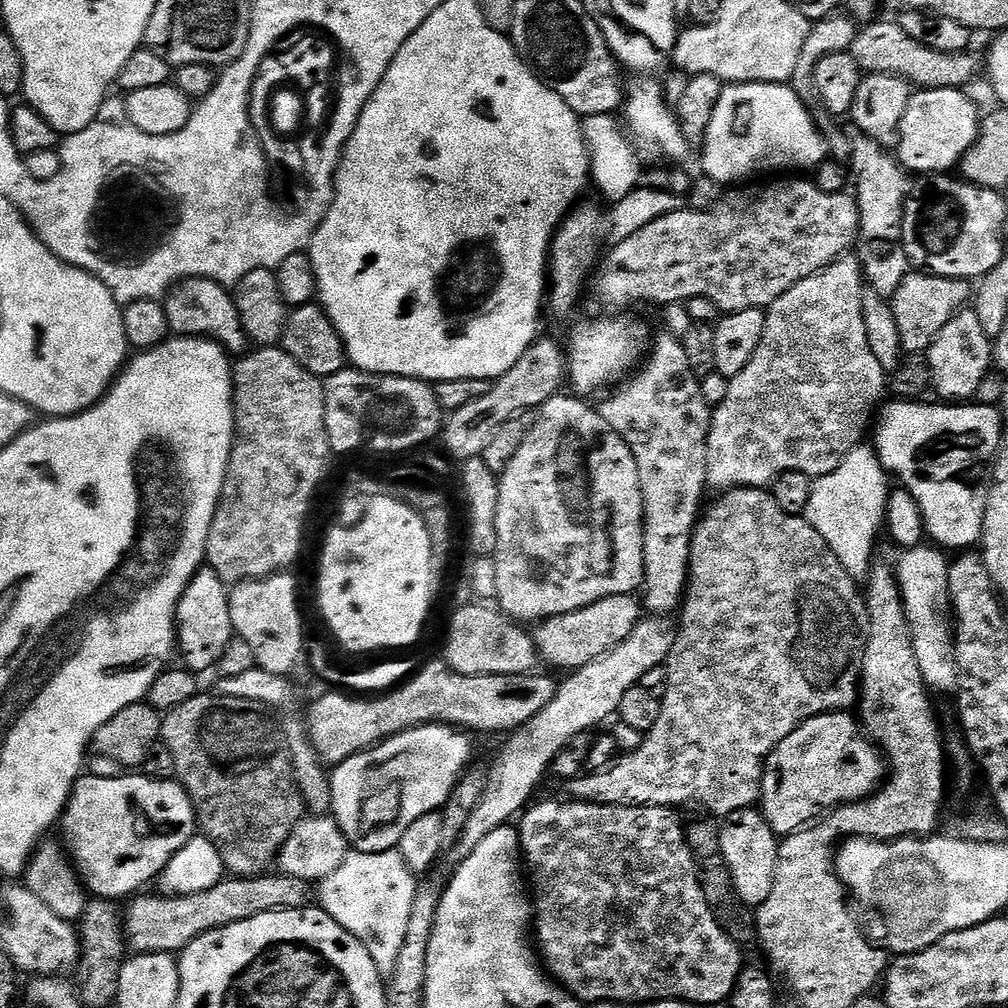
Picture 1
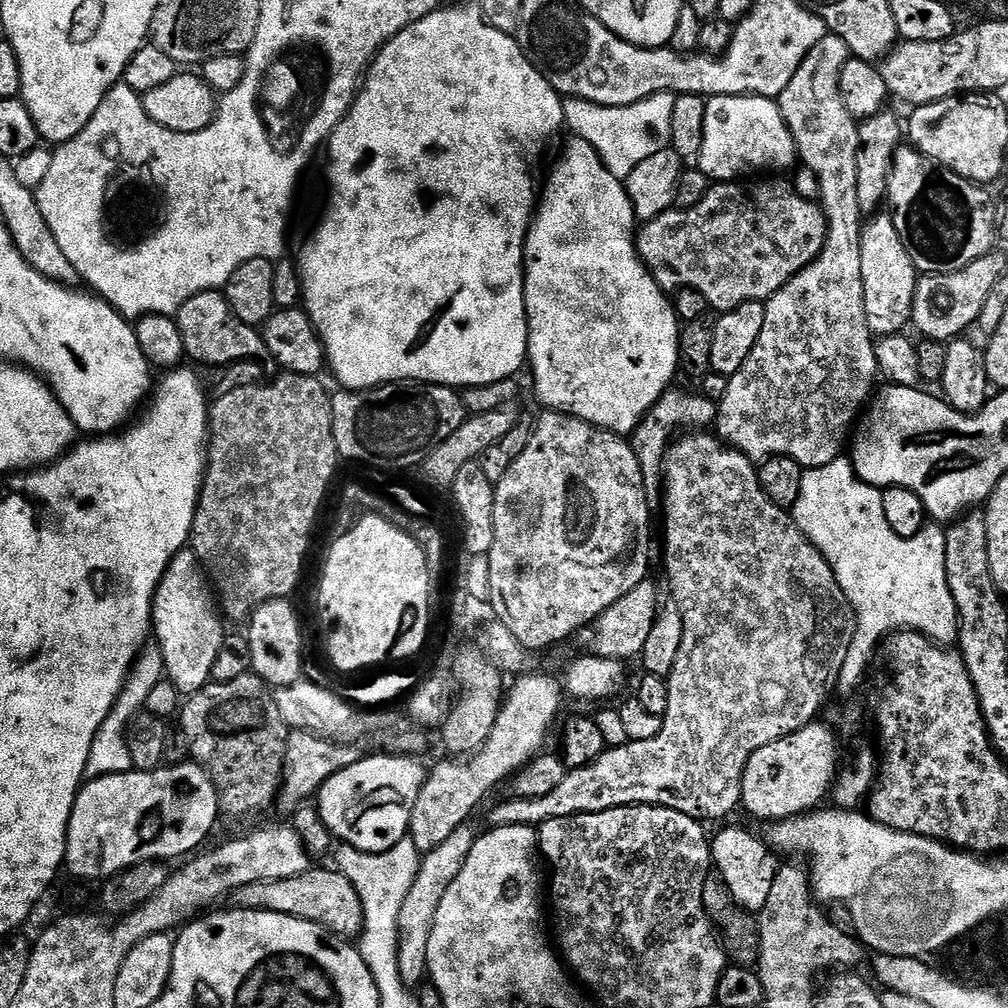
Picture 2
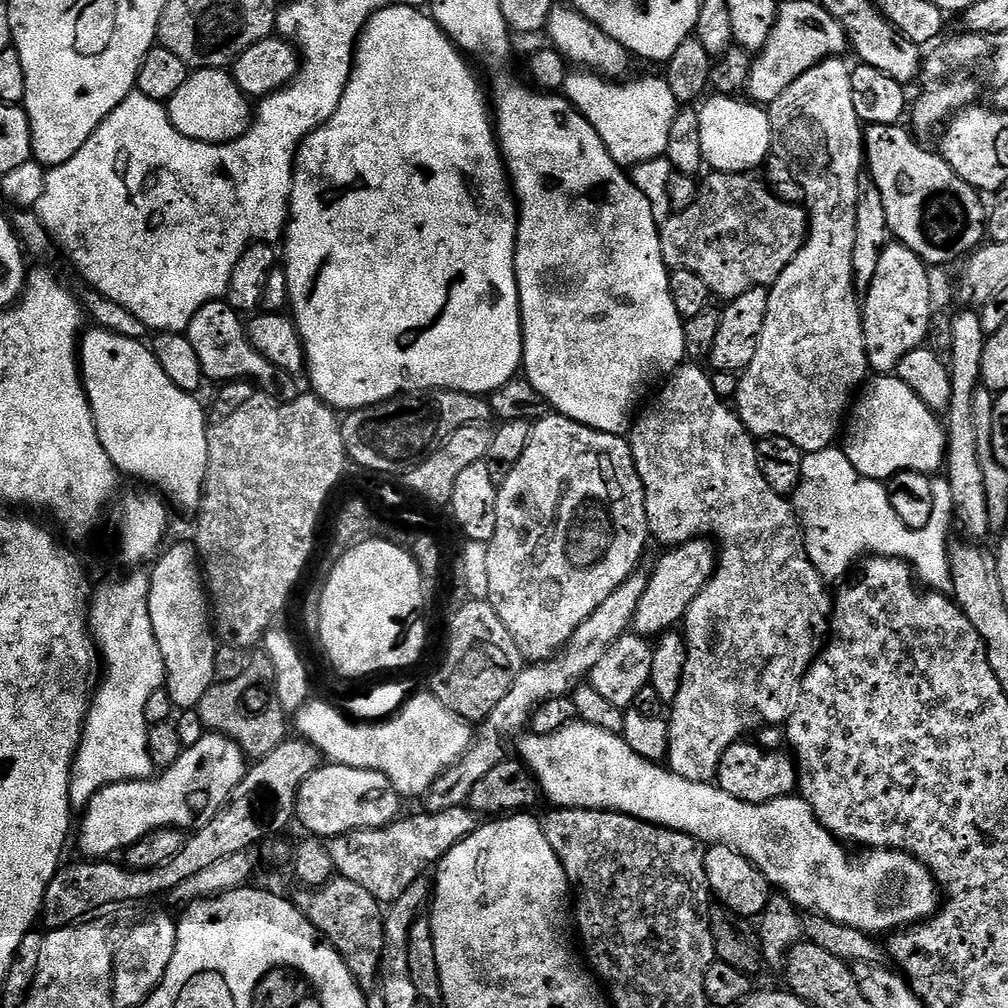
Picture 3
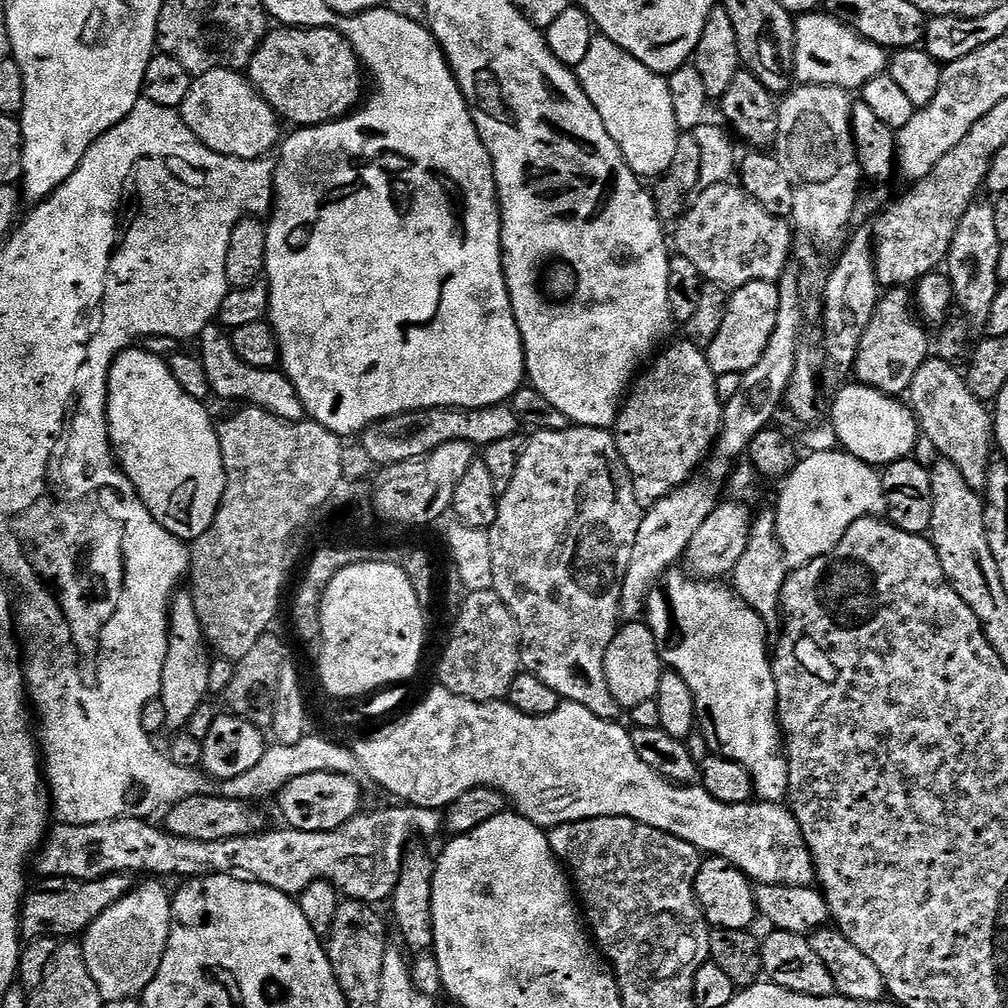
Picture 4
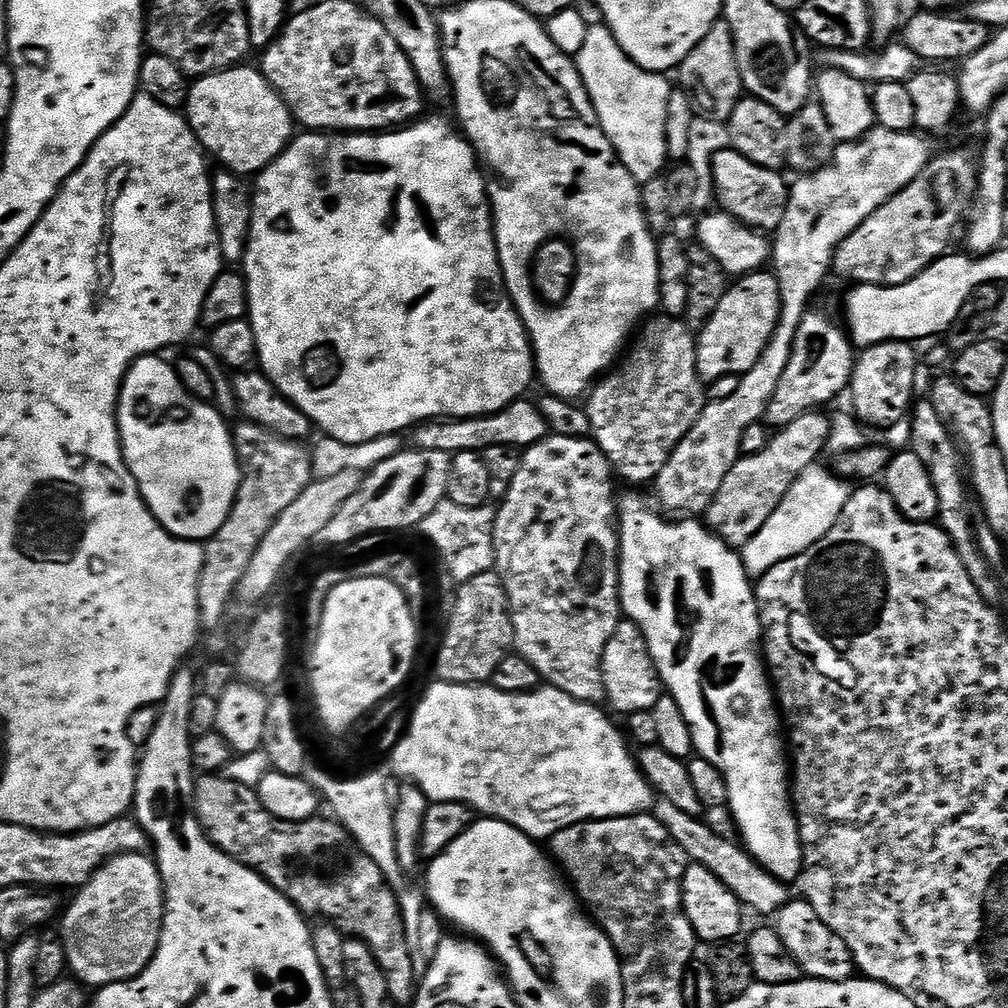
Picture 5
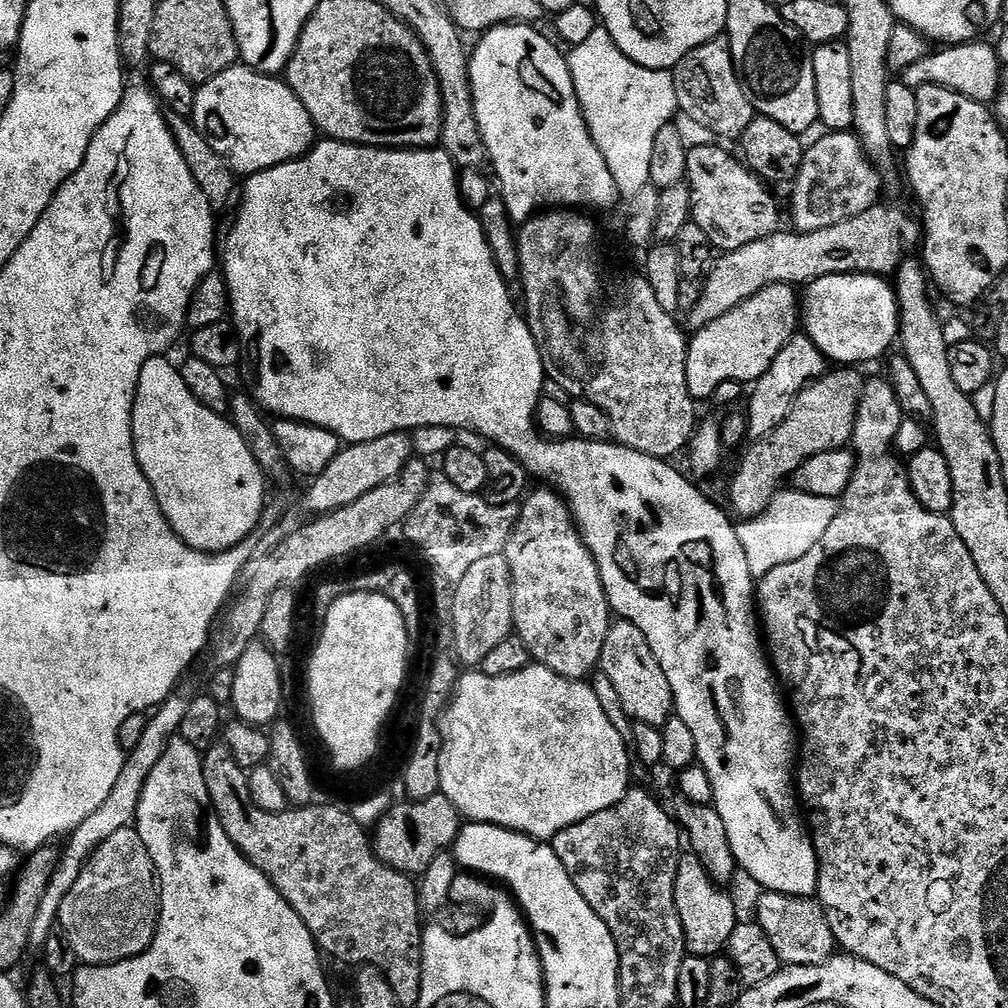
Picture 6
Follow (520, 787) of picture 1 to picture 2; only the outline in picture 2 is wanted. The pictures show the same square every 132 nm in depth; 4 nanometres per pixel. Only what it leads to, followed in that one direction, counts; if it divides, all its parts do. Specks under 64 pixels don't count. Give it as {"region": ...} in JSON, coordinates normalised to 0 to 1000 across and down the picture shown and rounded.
{"region":[[[467,816],[454,819],[438,839],[431,839],[431,843],[420,846],[415,871],[411,871],[411,879],[407,879],[407,887],[403,887],[399,895],[399,904],[395,907],[395,962],[399,965],[399,974],[407,981],[416,981],[424,973],[421,971],[425,964],[427,968],[431,911],[435,911],[435,899],[438,899],[438,891],[442,891],[446,875],[458,867],[458,859],[462,859],[462,851],[466,851],[466,843],[474,828],[473,822],[468,820]]]}

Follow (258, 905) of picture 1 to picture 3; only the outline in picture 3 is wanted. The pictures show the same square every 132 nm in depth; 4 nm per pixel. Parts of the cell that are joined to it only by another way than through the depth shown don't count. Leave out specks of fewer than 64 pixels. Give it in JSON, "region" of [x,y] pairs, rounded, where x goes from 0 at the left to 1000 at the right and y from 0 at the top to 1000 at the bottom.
{"region":[[[331,871],[326,877],[321,877],[313,883],[298,883],[298,886],[292,889],[292,896],[295,903],[317,924],[318,930],[324,936],[333,939],[335,946],[343,954],[347,966],[353,971],[357,981],[363,986],[372,985],[377,971],[377,955],[379,954],[379,942],[381,941],[382,902],[377,894],[371,891],[371,887],[359,883],[359,879],[355,879],[355,875]]]}

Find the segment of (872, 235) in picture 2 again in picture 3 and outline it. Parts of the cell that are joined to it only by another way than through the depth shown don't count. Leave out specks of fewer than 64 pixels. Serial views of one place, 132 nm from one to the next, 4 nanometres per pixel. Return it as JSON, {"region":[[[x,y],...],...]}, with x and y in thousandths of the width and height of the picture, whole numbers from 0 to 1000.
{"region":[[[882,240],[877,243],[875,256],[871,256],[871,272],[867,272],[867,280],[855,294],[855,313],[857,314],[857,338],[859,339],[859,355],[862,366],[866,370],[888,370],[890,363],[903,351],[903,347],[918,344],[921,328],[925,322],[927,307],[925,307],[925,278],[921,275],[922,263],[911,256],[898,242]]]}

